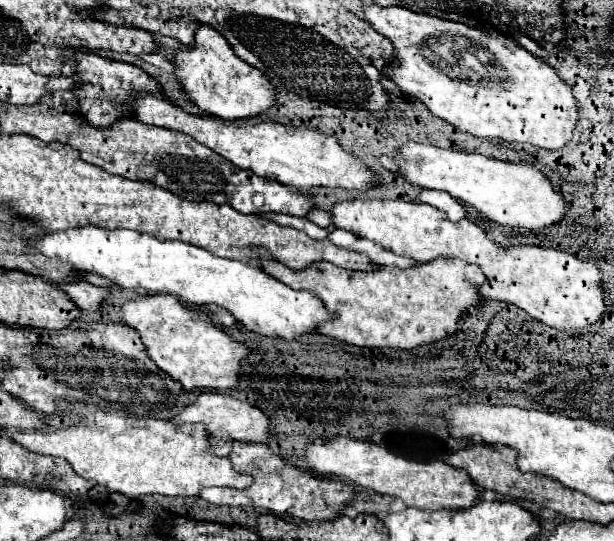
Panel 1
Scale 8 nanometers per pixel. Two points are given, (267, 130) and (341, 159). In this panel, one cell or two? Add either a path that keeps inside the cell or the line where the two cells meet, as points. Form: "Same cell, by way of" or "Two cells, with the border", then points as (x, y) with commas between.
Same cell, by way of (275, 146), (329, 163)

